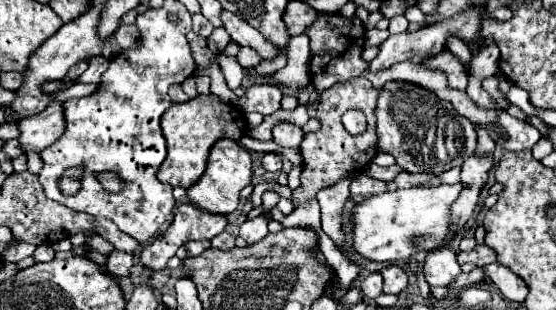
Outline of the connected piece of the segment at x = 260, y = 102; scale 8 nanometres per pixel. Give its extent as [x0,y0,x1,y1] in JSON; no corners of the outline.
[235,84,281,116]

